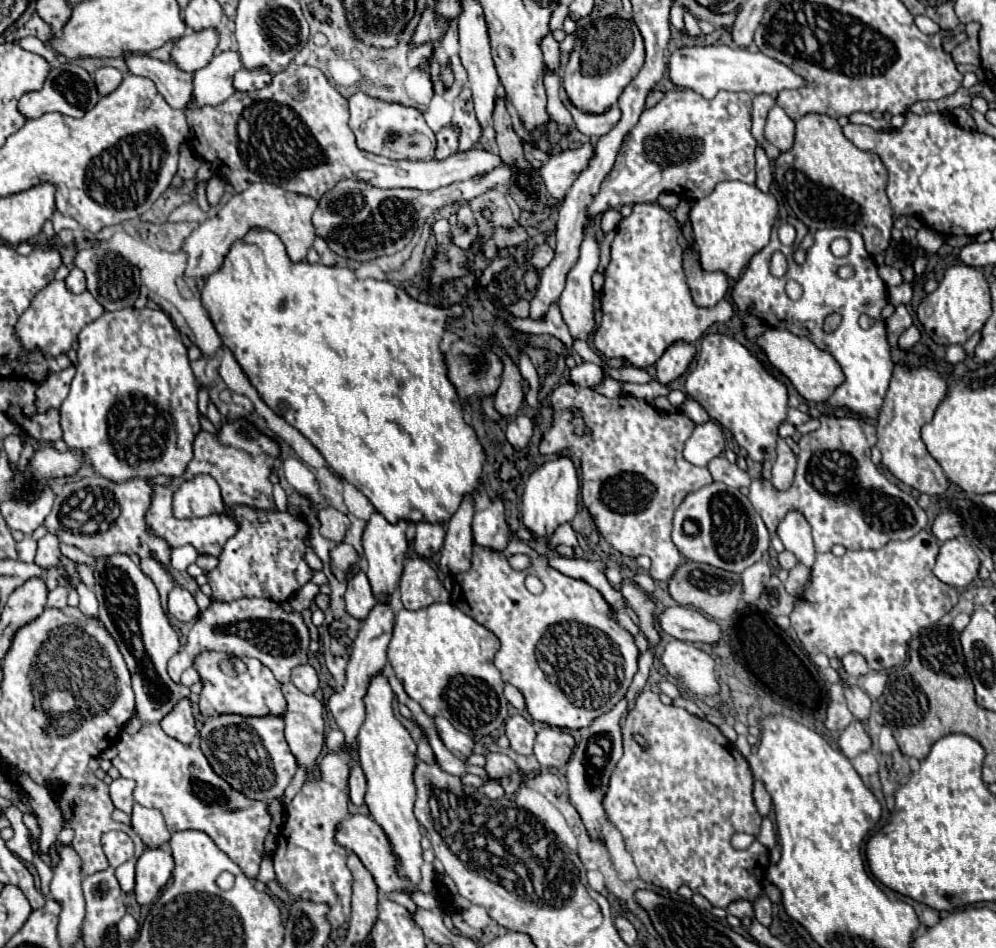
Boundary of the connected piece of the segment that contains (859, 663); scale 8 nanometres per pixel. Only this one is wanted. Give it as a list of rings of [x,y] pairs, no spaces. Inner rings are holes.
[[[851,652],[851,654],[843,656],[841,662],[843,662],[843,666],[845,666],[845,672],[847,672],[851,678],[859,678],[859,676],[863,676],[863,674],[869,672],[869,666],[867,666],[867,662],[865,662],[865,658],[863,658],[861,654]]]

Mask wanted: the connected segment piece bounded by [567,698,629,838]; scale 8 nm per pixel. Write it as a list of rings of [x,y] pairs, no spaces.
[[[627,698],[619,700],[617,706],[613,710],[609,710],[607,714],[595,718],[591,722],[589,736],[581,738],[581,746],[583,748],[575,748],[573,758],[567,762],[567,782],[569,782],[569,798],[571,804],[577,808],[577,812],[581,814],[591,838],[603,838],[601,834],[601,822],[605,818],[605,810],[601,806],[603,794],[607,790],[607,782],[611,776],[611,770],[615,768],[615,764],[619,762],[621,754],[623,754],[623,746],[621,746],[621,730],[619,730],[619,720],[621,716],[627,712]]]

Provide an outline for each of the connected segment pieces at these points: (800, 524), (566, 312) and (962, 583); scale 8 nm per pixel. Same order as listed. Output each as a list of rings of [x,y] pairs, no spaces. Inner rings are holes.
[[[789,510],[787,516],[781,520],[781,524],[777,526],[777,534],[781,542],[785,544],[785,548],[791,550],[801,564],[809,568],[813,566],[817,552],[815,552],[815,544],[811,536],[811,526],[801,512]]]
[[[591,228],[585,230],[585,240],[581,244],[581,254],[577,264],[567,276],[567,286],[559,300],[559,310],[563,320],[573,336],[573,340],[587,340],[593,332],[593,296],[595,290],[591,286],[591,276],[597,270],[599,262],[599,246]]]
[[[947,540],[943,542],[937,564],[933,568],[933,574],[953,588],[965,588],[969,586],[979,572],[979,556],[977,552],[961,542],[961,540]]]

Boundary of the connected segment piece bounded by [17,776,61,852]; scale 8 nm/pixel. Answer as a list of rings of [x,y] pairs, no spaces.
[[[19,776],[17,786],[21,788],[21,792],[29,796],[31,808],[39,818],[39,826],[41,826],[39,846],[43,852],[49,852],[49,846],[57,840],[57,834],[61,832],[61,812],[57,806],[57,798],[53,792],[31,782],[31,778],[27,776]]]

